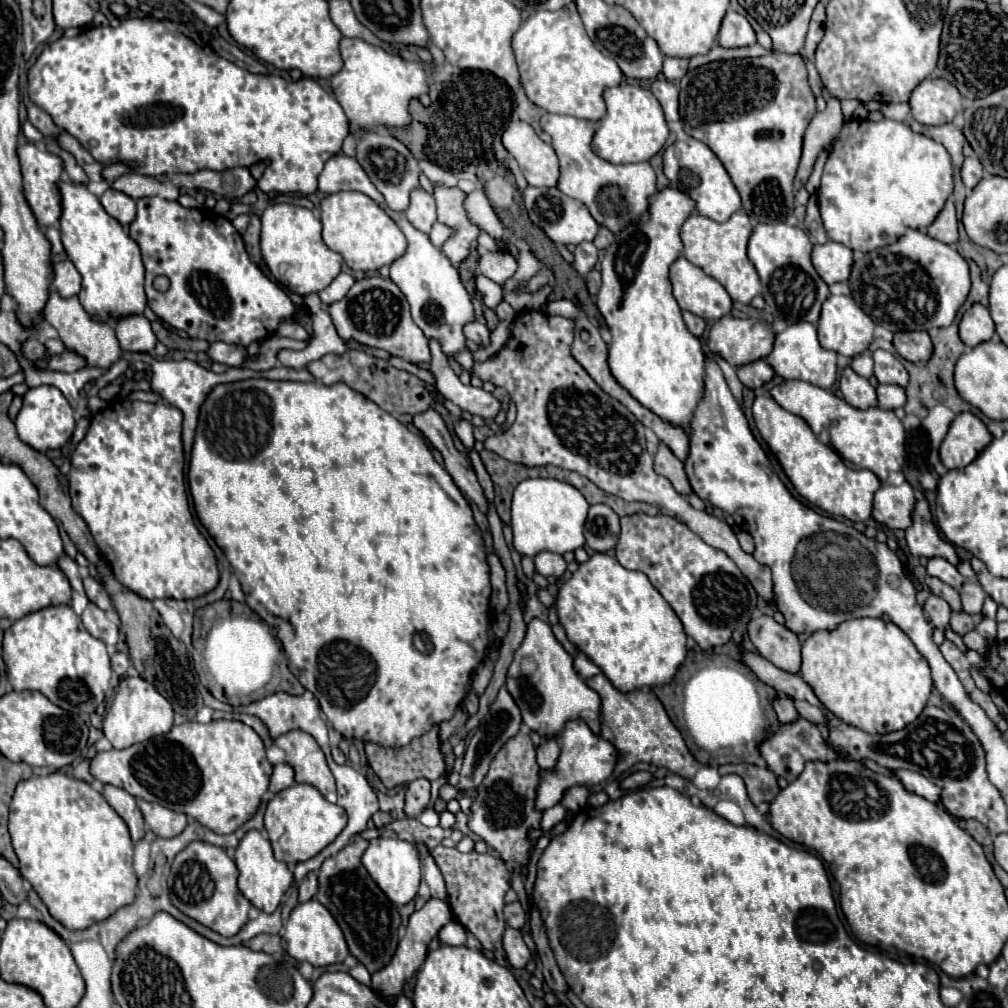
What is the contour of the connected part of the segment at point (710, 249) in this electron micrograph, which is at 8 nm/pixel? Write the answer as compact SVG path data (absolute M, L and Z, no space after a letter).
M743 209L733 213L725 223L717 223L699 213L691 213L681 227L681 239L685 247L683 253L687 261L701 267L713 279L717 279L725 287L729 297L739 303L751 303L753 297L761 295L759 275L753 263L747 259L747 239L751 235L751 229L751 221Z

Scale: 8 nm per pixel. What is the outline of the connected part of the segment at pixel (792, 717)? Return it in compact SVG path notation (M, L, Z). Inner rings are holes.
M777 695L773 701L773 709L775 709L781 723L793 723L799 717L797 709L793 707L793 699L787 695Z

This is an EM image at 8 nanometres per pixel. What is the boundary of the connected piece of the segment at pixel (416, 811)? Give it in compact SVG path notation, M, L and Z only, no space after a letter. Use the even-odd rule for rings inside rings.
M417 779L411 781L407 787L407 795L405 795L405 813L407 817L419 817L423 813L423 809L429 803L429 781L427 779ZM417 789L425 789L417 791Z

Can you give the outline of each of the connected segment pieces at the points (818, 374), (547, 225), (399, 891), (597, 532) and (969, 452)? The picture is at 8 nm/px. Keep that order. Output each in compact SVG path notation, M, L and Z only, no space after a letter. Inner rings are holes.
M793 323L785 331L777 333L773 351L765 357L765 361L783 379L807 381L821 389L829 389L837 381L837 353L827 351L819 345L817 329L811 323Z
M529 185L523 191L523 203L525 203L529 219L535 225L539 225L553 243L579 245L583 241L593 241L599 231L599 225L595 223L595 219L591 219L591 213L587 211L587 207L583 207L583 203L579 203L577 199L563 195L555 187L531 187Z
M385 835L371 839L367 851L363 853L363 865L369 871L369 875L375 879L375 883L381 887L381 891L391 899L391 903L405 905L415 899L421 883L421 861L419 861L419 851L413 843L403 839L391 839Z
M603 503L591 505L585 523L587 547L603 553L617 545L617 537L619 537L619 515Z
M959 413L941 443L939 457L947 469L963 469L987 443L991 443L991 439L991 433L979 417L973 413Z

